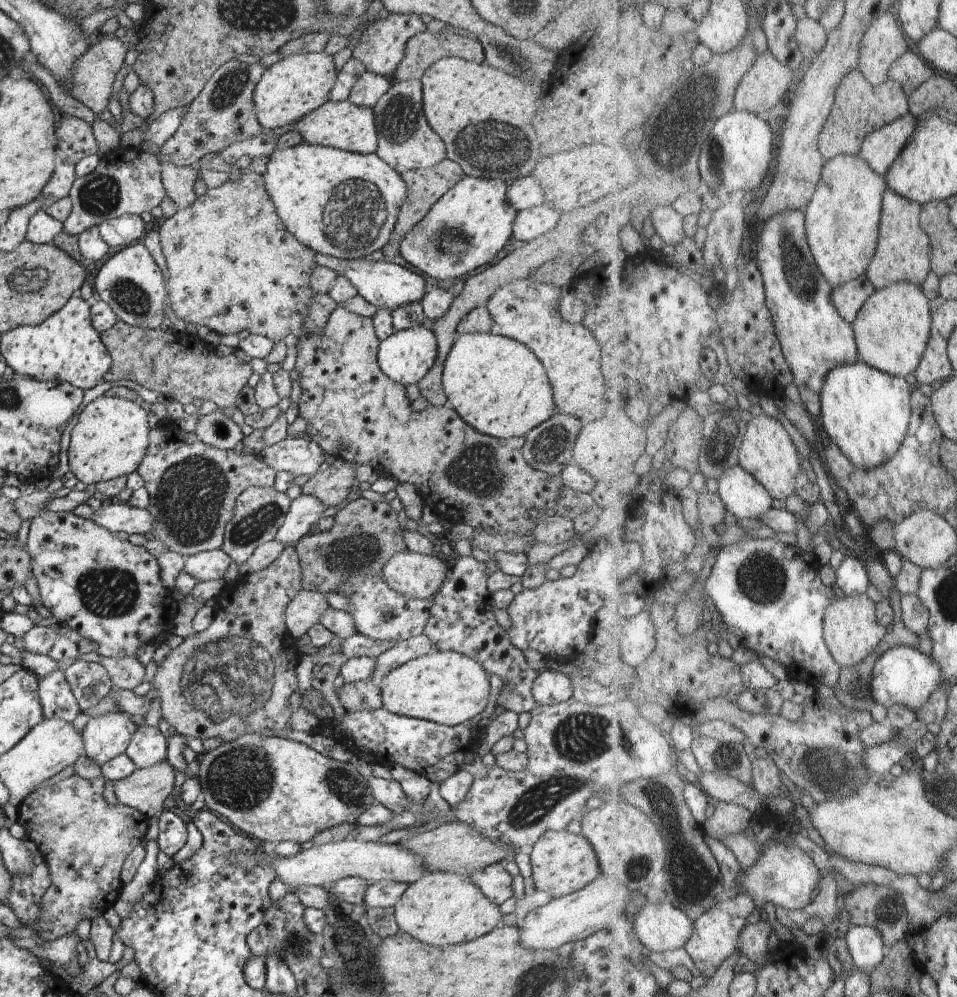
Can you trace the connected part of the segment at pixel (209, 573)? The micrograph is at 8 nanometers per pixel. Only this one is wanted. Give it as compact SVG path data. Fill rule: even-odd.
M222 548L202 551L187 557L183 570L188 572L198 583L207 580L219 580L224 578L231 561L230 556Z

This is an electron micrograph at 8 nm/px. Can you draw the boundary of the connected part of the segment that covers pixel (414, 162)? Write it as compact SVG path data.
M421 80L392 81L391 87L373 106L376 125L376 154L399 173L432 168L447 158L445 142L430 128L422 106Z

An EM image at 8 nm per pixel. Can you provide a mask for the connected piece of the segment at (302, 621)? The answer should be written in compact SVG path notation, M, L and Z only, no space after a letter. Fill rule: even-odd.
M300 591L286 608L287 630L295 639L300 638L314 624L320 623L320 618L326 610L330 610L326 592Z

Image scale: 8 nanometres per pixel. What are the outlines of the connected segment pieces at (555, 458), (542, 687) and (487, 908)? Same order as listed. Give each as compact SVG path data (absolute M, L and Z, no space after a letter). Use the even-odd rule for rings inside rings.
M556 413L528 432L522 449L527 466L551 476L573 463L573 448L584 423L575 416Z
M549 669L533 682L533 698L538 705L552 706L572 696L572 682L568 675Z
M456 872L425 873L420 880L408 885L402 898L400 898L393 907L394 918L396 918L396 924L399 926L399 930L435 948L470 942L470 940L474 940L474 938L487 935L498 925L503 924L503 914L499 910L500 906L494 904L492 900L488 900L488 898L482 894L482 890L480 890L476 884L472 884L472 880L468 878L467 874L459 874Z

